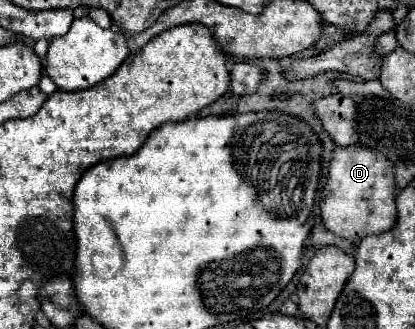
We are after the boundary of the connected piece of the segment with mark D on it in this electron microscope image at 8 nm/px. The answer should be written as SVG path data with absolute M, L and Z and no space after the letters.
M362 145L338 147L334 149L328 167L330 167L328 181L320 189L322 193L320 215L328 231L358 243L362 237L384 233L394 225L396 219L394 167L382 153Z

